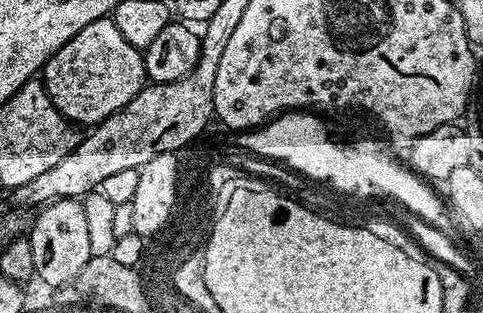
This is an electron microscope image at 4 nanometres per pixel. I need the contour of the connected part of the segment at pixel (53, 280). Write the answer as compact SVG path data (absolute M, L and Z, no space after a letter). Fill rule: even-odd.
M59 198L55 202L42 205L36 214L37 219L34 222L32 219L27 230L31 256L35 256L34 275L38 279L41 277L49 286L65 286L68 282L76 283L84 266L93 257L83 204L76 198Z

